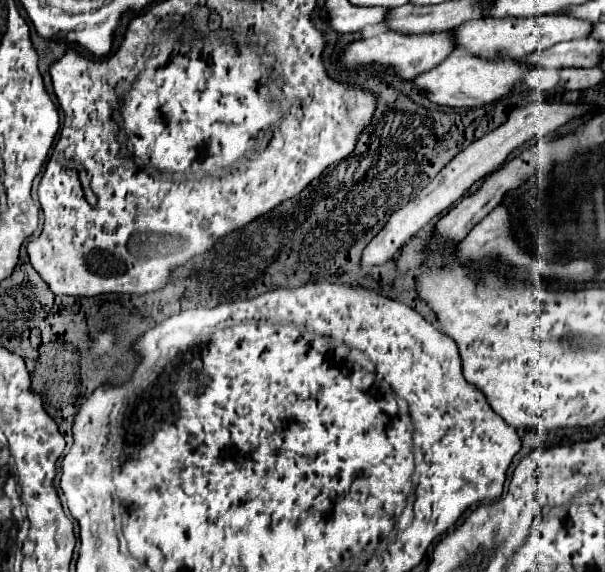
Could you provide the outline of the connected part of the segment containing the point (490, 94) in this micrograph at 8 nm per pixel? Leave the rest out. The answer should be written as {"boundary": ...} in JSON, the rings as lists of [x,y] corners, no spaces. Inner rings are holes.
{"boundary":[[[450,53],[440,65],[432,67],[430,71],[416,75],[410,79],[414,89],[428,97],[436,105],[446,107],[480,107],[486,103],[492,103],[506,95],[510,87],[522,77],[522,73],[528,71],[528,67],[518,65],[514,59],[502,59],[502,61],[484,61],[472,55],[464,53]]]}

